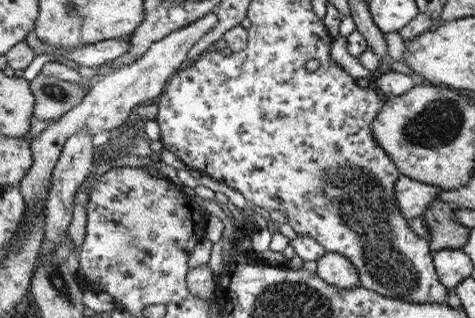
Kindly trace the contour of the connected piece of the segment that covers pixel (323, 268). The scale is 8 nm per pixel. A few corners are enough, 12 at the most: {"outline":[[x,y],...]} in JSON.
{"outline":[[326,251],[316,273],[327,284],[353,290],[360,284],[356,266],[343,254]]}

